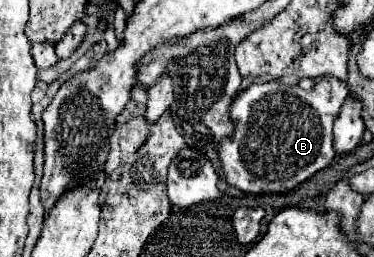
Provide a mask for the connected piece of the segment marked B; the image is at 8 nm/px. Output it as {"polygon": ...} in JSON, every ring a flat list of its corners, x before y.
{"polygon":[[319,77,313,91,279,81,251,83,231,107,235,137,219,145,223,179,247,193,287,193,331,165,335,157,333,121,347,95,347,83,337,77]]}

